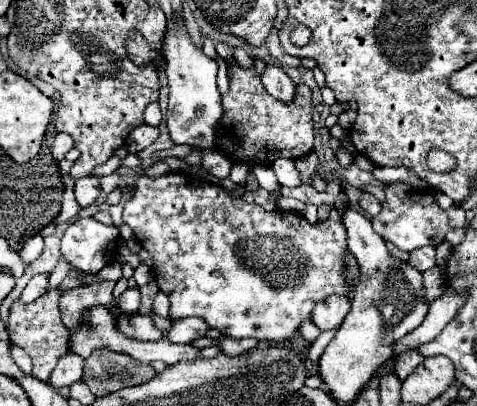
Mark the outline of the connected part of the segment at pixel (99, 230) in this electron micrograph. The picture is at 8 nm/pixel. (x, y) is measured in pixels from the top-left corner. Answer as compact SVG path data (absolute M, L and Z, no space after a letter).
M93 217L71 223L61 239L61 257L79 271L101 271L111 263L119 229L107 227Z

